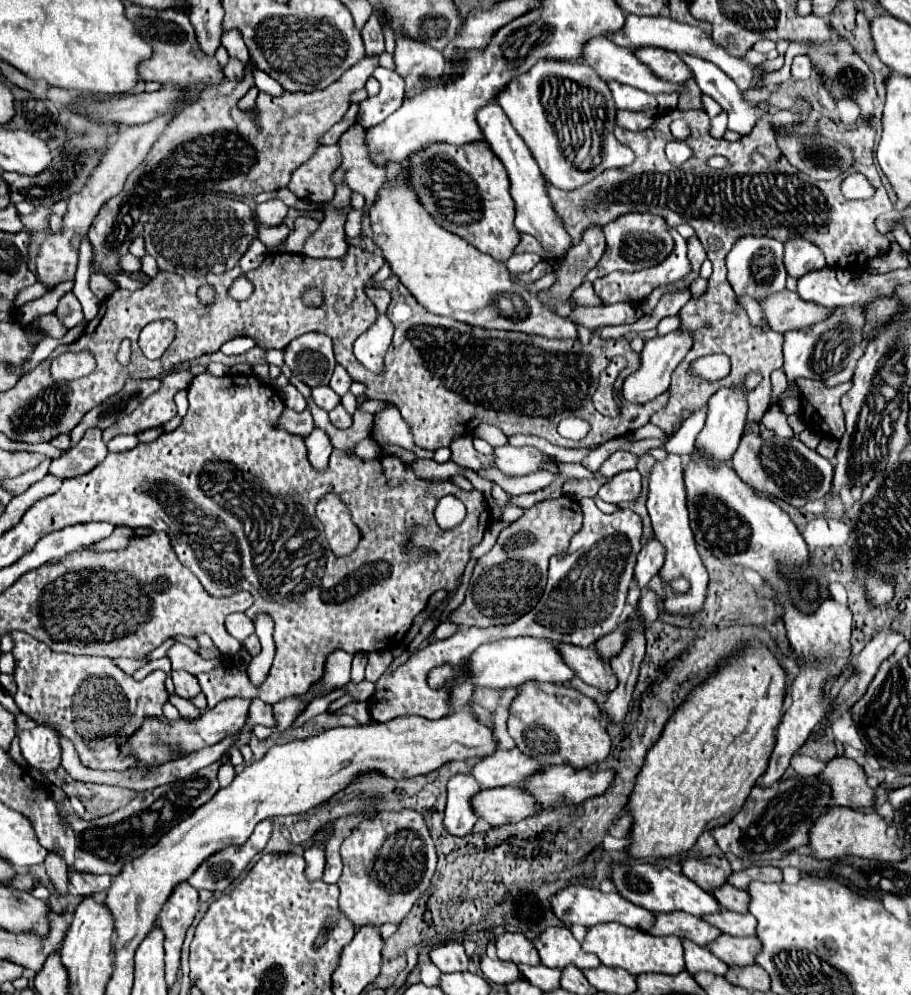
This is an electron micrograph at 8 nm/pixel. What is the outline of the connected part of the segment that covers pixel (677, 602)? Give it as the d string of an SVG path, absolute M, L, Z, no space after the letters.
M669 454L665 460L655 462L655 466L651 468L649 474L649 486L647 486L647 510L651 516L651 524L655 530L655 536L659 538L659 542L665 546L667 556L665 556L665 564L659 570L663 580L673 580L673 578L687 578L691 582L691 590L687 594L673 594L671 590L667 592L667 600L665 600L665 608L671 614L679 614L679 616L691 616L695 612L701 610L705 594L707 594L707 570L697 554L695 548L695 538L693 532L689 528L689 514L687 514L687 502L685 502L685 486L683 486L683 462L679 458L679 454Z

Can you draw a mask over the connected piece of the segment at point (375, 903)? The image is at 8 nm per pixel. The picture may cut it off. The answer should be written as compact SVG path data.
M409 808L373 810L371 816L363 818L363 822L359 822L357 828L353 828L353 832L343 840L341 858L343 858L343 874L337 882L341 890L339 906L347 914L347 918L355 924L355 928L361 928L365 924L381 926L385 922L399 924L413 908L413 904L419 900L419 896L429 888L437 864L437 852L429 828L423 816L417 810Z

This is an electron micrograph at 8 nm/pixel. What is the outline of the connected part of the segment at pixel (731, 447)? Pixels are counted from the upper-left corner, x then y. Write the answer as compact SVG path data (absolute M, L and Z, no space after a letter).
M749 374L749 378L745 378L745 386L741 386L741 390L727 390L727 388L723 388L723 390L717 390L713 394L713 398L709 398L709 416L707 416L707 422L705 422L703 430L697 436L697 444L695 446L703 454L707 454L713 464L729 462L729 458L737 450L741 434L745 430L745 418L747 418L745 388L751 390L753 386L757 386L757 382L761 382L761 374Z

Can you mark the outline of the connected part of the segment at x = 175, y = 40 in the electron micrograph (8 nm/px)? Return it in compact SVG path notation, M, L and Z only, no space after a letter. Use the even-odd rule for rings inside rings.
M125 2L125 12L131 22L139 28L139 34L153 46L155 54L153 58L145 60L141 64L141 78L147 82L159 82L159 84L177 84L177 86L217 86L225 80L223 68L219 66L215 56L207 56L195 36L195 30L189 22L187 14L175 12L175 10L151 10L143 6L135 6Z

